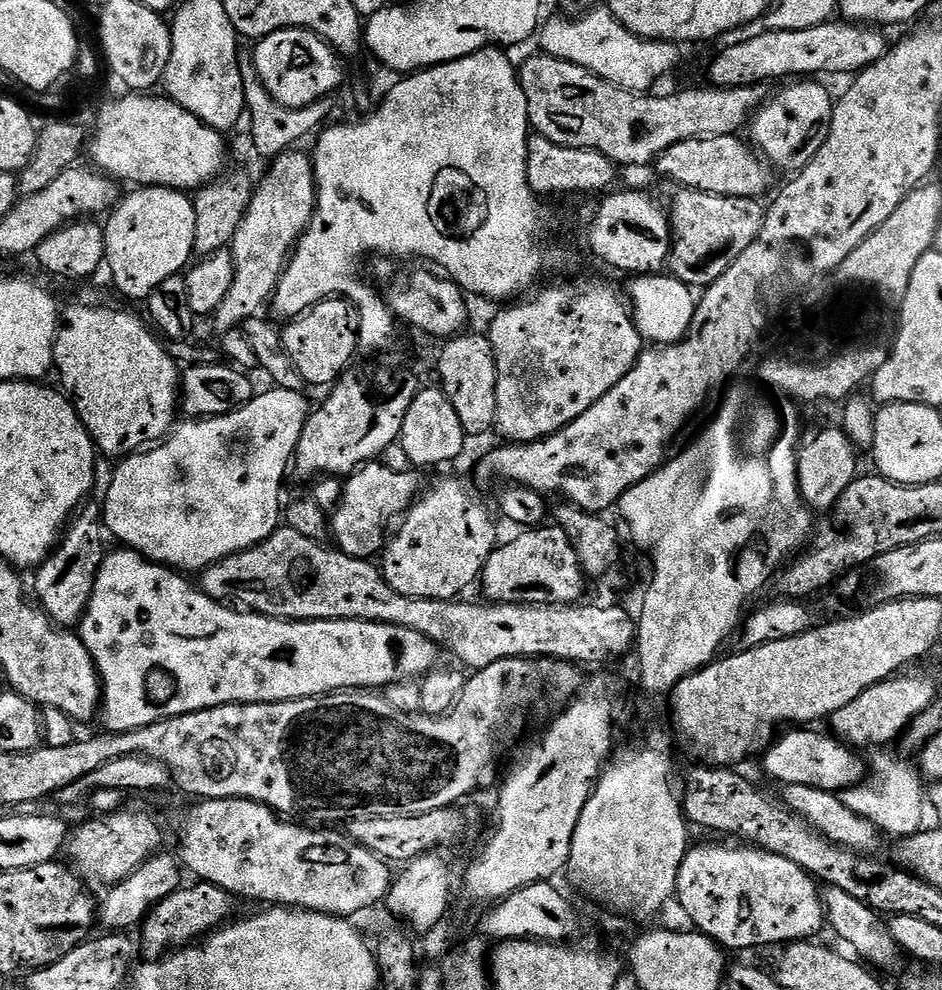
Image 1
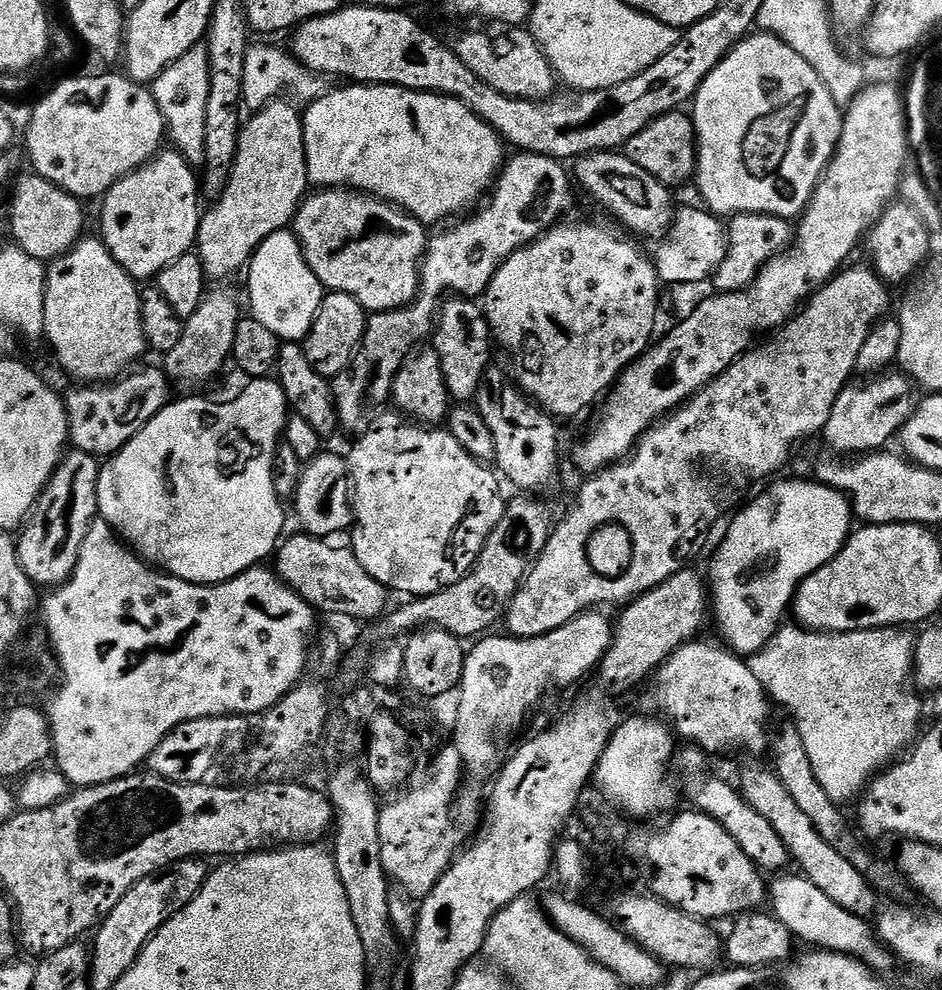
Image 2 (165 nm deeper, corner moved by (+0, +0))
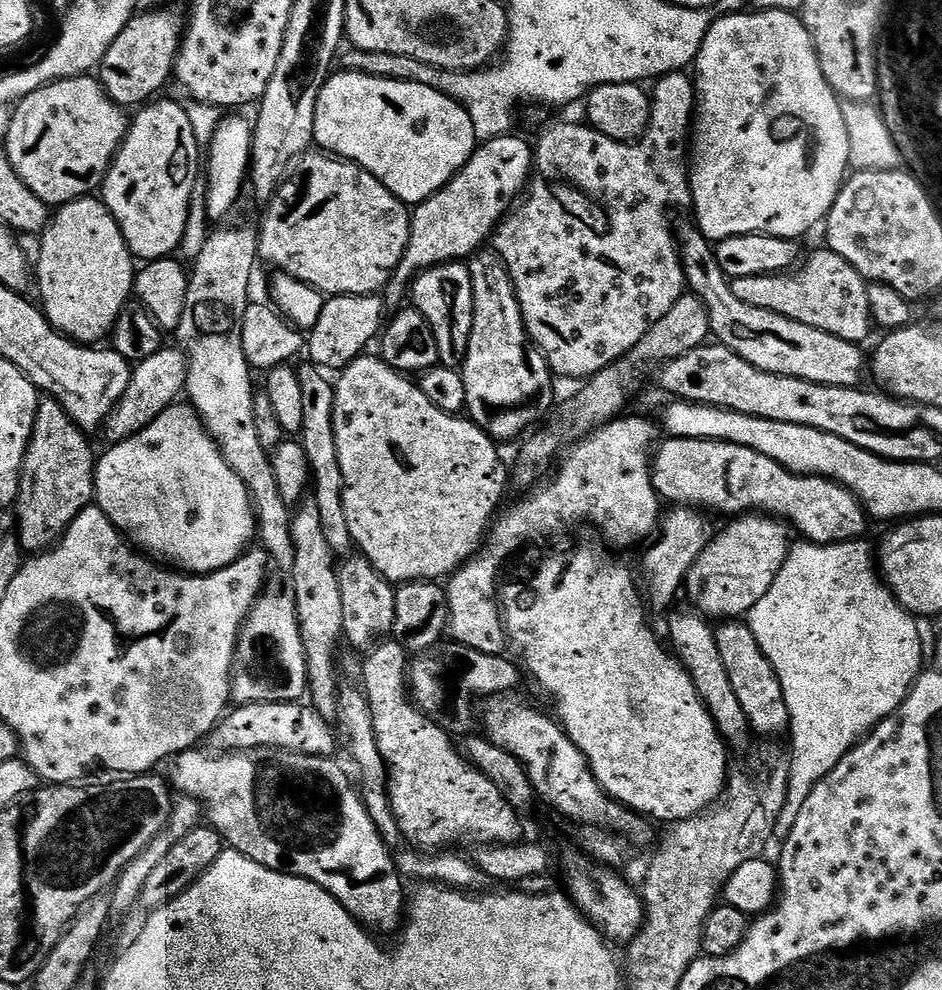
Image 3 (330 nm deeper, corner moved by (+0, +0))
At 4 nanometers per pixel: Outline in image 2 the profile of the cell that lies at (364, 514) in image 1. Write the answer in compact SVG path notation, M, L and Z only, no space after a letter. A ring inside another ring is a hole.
M328 450L307 461L300 485L294 497L296 516L305 533L317 538L332 538L335 532L344 532L354 524L354 500L350 495L350 484L346 477L350 469L343 455L335 456Z

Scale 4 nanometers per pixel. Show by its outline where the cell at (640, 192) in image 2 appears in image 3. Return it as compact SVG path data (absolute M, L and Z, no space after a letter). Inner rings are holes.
M695 223L676 224L674 228L676 249L680 252L680 261L684 267L684 283L690 289L691 295L699 298L706 306L710 314L711 335L719 343L724 344L738 358L746 358L750 366L758 366L758 370L766 370L770 374L782 374L790 378L802 378L806 382L818 382L826 386L838 386L839 388L854 388L861 383L860 379L866 376L866 356L860 353L860 344L852 344L849 340L838 338L826 330L818 330L814 326L806 326L797 320L786 318L777 312L762 310L758 306L750 306L742 302L734 294L730 283L730 277L724 273L722 266L718 266L718 258L713 241L710 241L700 233Z

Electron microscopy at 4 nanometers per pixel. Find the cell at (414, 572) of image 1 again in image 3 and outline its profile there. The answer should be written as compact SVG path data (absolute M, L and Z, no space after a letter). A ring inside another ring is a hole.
M362 355L345 368L339 369L337 376L340 377L335 377L334 380L334 438L338 446L338 466L342 466L346 523L350 526L353 545L358 549L359 555L369 560L374 570L393 586L408 584L415 580L436 582L441 579L439 576L451 577L457 568L467 564L480 550L482 541L501 507L500 499L504 496L504 487L509 487L510 472L506 464L504 468L504 460L496 449L499 448L497 441L479 428L471 418L440 410L434 402L426 398L426 394L422 392L415 379L409 378L405 373L395 372L379 355Z

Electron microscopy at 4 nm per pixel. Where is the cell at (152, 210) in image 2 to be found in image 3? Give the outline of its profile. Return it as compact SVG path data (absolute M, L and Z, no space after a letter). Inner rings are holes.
M160 99L145 103L137 111L141 112L131 117L128 133L102 185L103 202L118 222L133 257L140 262L163 260L177 251L192 190L198 184L196 167L202 164L202 146L194 138L187 107Z

